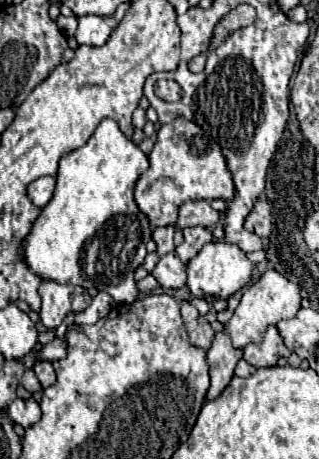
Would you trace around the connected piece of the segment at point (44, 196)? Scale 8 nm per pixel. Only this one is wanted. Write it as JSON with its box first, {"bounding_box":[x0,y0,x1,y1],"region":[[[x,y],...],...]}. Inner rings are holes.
{"bounding_box":[28,177,56,207],"region":[[[40,177],[40,179],[32,181],[28,185],[28,197],[30,197],[30,201],[34,205],[38,205],[38,207],[44,207],[50,201],[52,193],[54,193],[54,185],[56,185],[54,177]]]}

